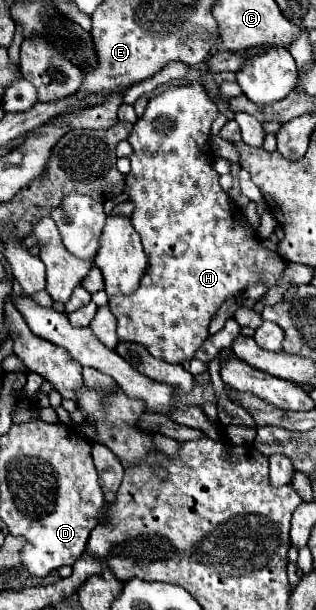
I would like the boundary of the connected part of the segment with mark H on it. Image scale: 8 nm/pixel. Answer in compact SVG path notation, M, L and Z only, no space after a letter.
M188 83L188 85L178 85L178 87L168 87L166 91L158 93L156 97L152 97L148 101L148 107L146 107L146 113L144 117L140 117L136 123L134 123L134 131L132 135L128 137L130 145L134 147L134 153L130 155L130 163L132 163L132 171L126 175L126 193L130 195L130 201L134 201L136 209L132 213L132 223L134 223L134 229L138 231L140 239L142 239L142 245L144 245L144 253L148 257L148 269L144 271L142 279L140 279L140 287L132 293L132 295L114 295L110 297L110 311L114 313L114 317L118 319L118 337L122 341L132 341L132 343L140 343L144 345L150 355L158 357L158 359L164 359L168 363L184 363L188 359L194 357L194 353L202 347L202 343L208 339L208 323L210 319L216 315L216 311L220 309L220 305L234 297L236 293L240 291L246 291L250 285L258 283L258 281L264 281L268 287L276 285L276 281L280 279L284 267L286 267L286 261L282 257L276 257L272 251L268 251L266 247L262 247L262 241L260 237L248 227L246 223L246 217L242 213L240 207L236 207L228 193L222 191L222 187L218 185L218 173L212 169L212 151L210 151L210 125L212 121L218 117L218 109L216 105L212 103L212 99L208 97L208 93L204 91L204 87L200 83Z

